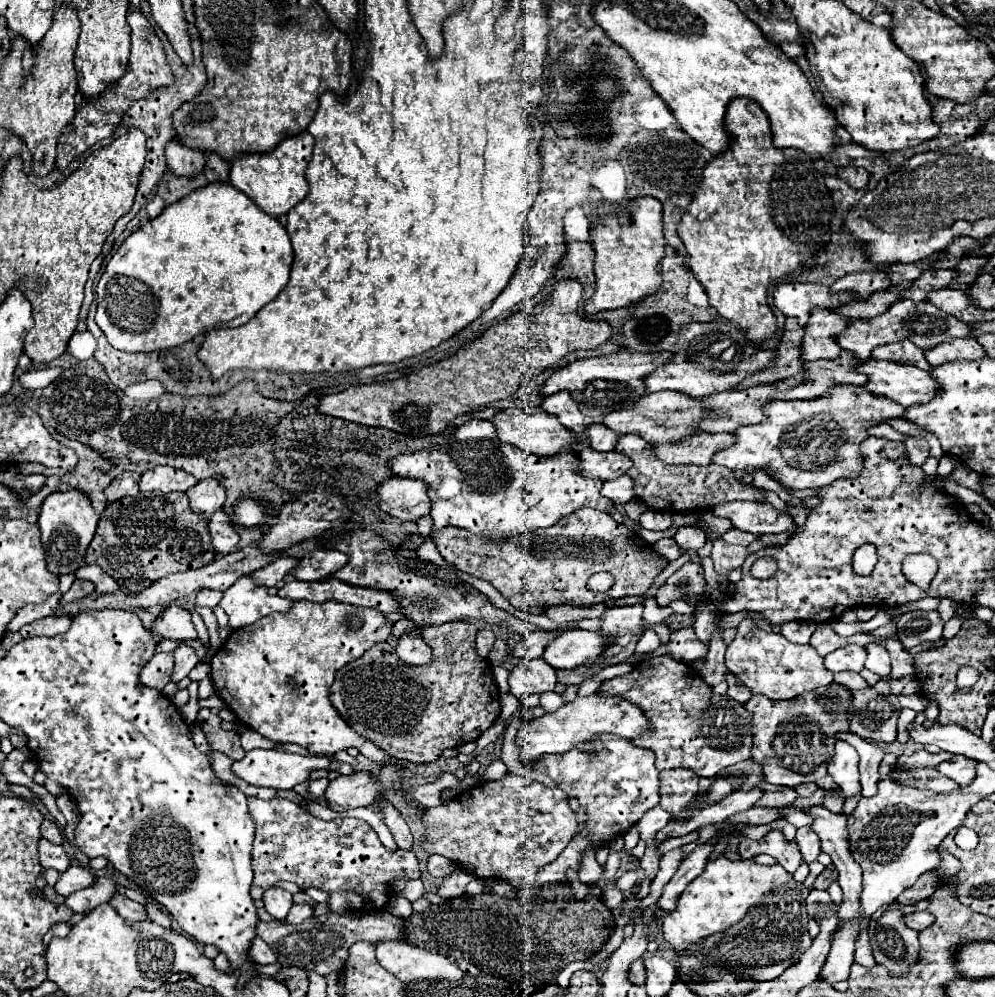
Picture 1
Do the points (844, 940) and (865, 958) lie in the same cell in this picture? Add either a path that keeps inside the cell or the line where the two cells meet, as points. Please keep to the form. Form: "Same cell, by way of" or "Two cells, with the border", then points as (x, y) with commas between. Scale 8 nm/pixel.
Two cells, with the border (854, 962), (855, 941), (856, 938), (859, 938), (861, 930), (859, 919)

